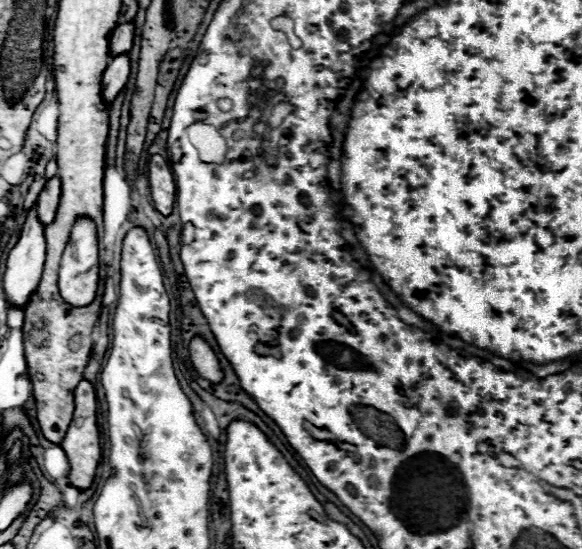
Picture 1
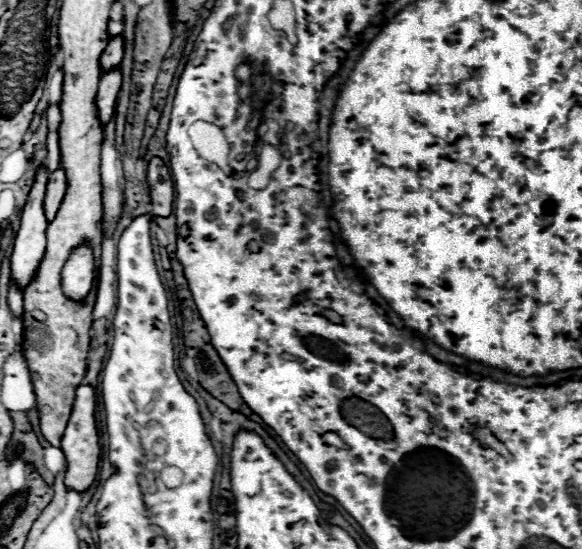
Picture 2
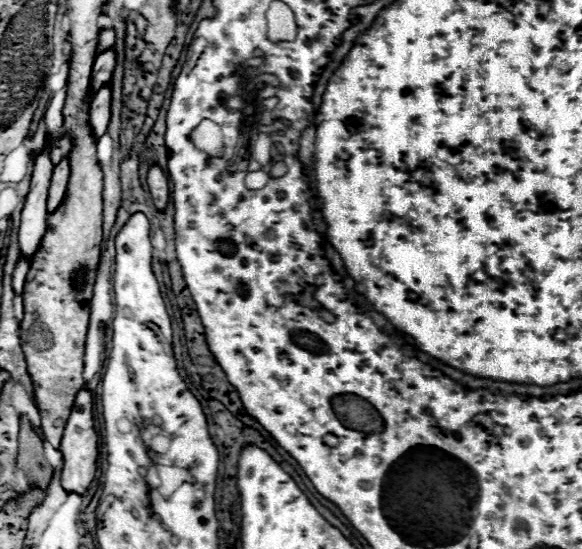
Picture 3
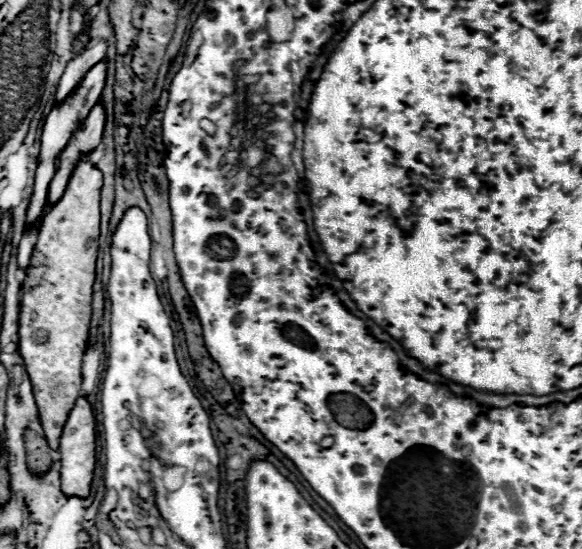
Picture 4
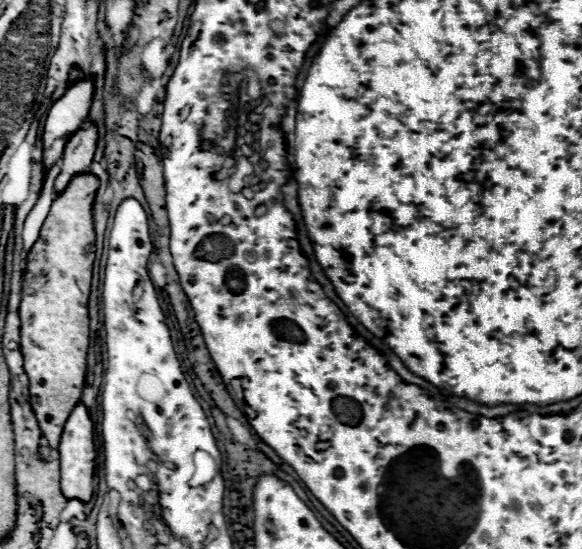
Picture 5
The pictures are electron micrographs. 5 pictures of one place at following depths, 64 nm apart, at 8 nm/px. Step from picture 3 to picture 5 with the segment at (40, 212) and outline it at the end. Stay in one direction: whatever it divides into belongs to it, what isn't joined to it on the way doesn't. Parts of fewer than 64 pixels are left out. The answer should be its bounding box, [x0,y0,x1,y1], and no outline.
[44,82,94,168]

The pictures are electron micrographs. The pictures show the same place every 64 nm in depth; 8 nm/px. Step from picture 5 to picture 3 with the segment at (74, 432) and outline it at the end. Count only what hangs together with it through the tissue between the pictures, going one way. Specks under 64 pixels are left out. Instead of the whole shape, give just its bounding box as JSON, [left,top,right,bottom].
[60,390,98,494]

